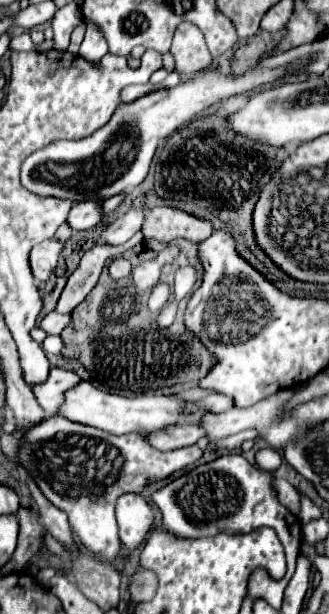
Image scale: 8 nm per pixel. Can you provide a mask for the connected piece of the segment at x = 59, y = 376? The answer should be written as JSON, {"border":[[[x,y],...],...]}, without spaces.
{"border":[[[50,368],[48,378],[40,384],[34,384],[32,392],[34,392],[38,404],[46,410],[46,414],[56,416],[56,410],[60,408],[64,392],[68,388],[74,388],[78,382],[80,382],[80,378],[74,372],[64,370],[64,368]]]}

